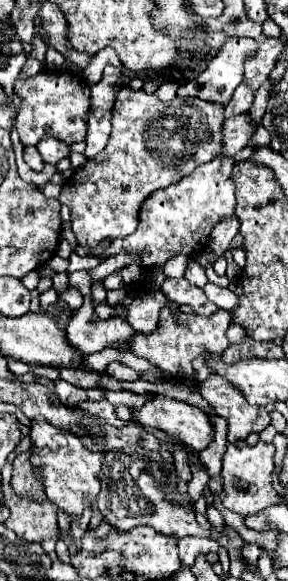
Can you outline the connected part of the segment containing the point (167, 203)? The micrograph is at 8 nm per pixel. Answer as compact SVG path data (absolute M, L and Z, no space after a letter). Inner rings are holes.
M216 156L214 160L198 166L190 176L182 178L178 184L152 192L142 204L140 224L136 232L124 238L124 250L148 252L142 258L144 268L152 264L164 264L176 254L198 256L206 248L210 232L218 224L218 220L234 212L236 206L232 182L234 164L236 164L234 158L230 156Z

